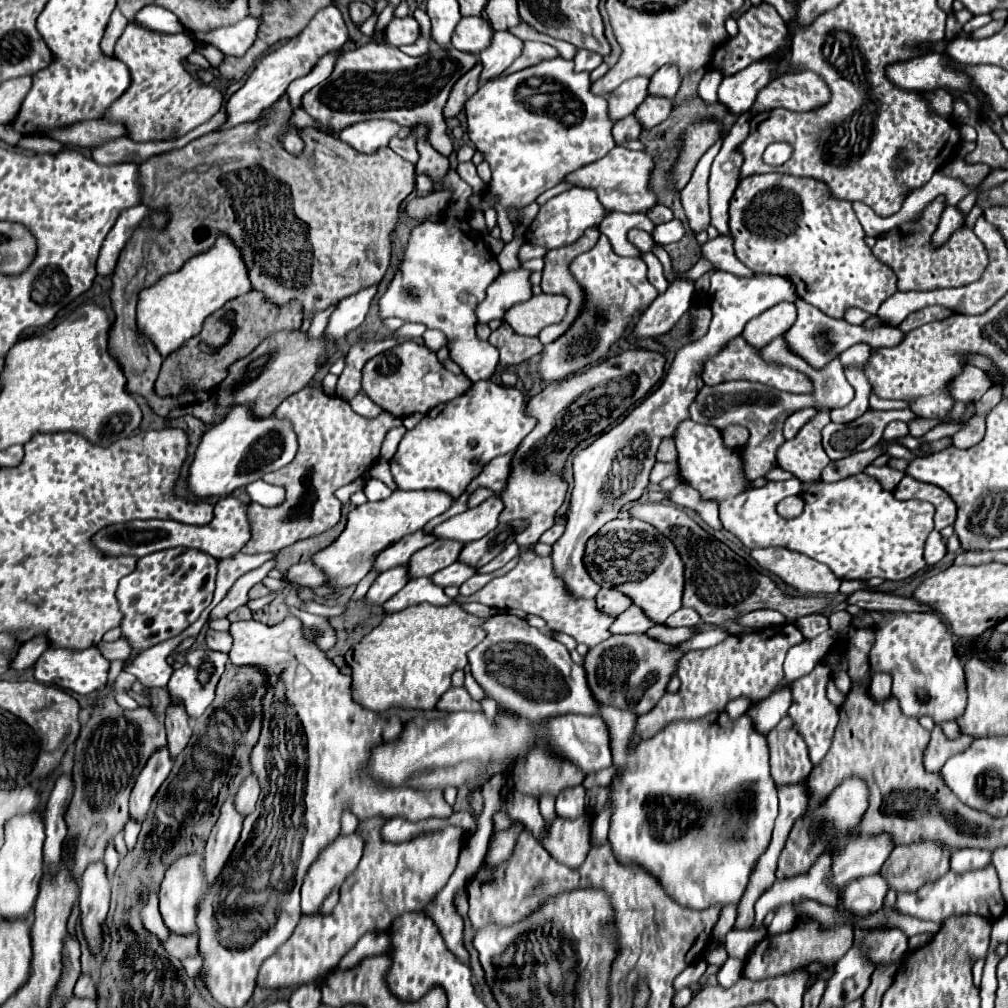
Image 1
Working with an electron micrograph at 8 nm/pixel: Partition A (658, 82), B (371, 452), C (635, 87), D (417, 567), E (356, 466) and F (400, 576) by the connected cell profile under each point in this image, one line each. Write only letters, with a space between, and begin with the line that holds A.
A
B E
C
D
F

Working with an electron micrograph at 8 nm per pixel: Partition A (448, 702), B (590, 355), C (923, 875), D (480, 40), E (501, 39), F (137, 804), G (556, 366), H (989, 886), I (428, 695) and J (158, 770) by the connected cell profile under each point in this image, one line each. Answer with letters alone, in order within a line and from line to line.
A
B G
C
D
E
F J
H
I

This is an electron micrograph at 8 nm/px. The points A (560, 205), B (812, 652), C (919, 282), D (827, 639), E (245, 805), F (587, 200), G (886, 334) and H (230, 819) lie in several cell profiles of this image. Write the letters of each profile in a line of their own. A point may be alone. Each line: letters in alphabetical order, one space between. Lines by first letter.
A F
B D
C
E
G
H

